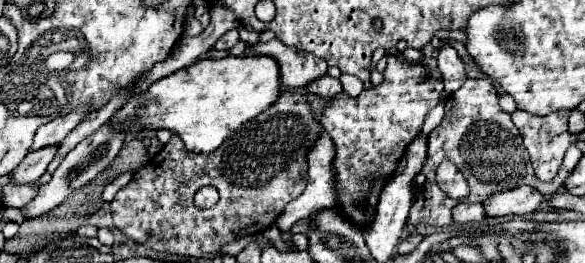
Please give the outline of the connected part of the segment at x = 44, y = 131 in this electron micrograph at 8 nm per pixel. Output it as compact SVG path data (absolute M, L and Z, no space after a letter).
M80 108L80 110L76 110L76 112L70 112L70 114L66 114L64 118L56 118L56 120L52 120L52 122L40 126L28 152L40 150L40 148L50 146L50 144L60 144L60 142L66 138L66 134L68 134L78 122L82 122L82 120L84 120L84 108Z

